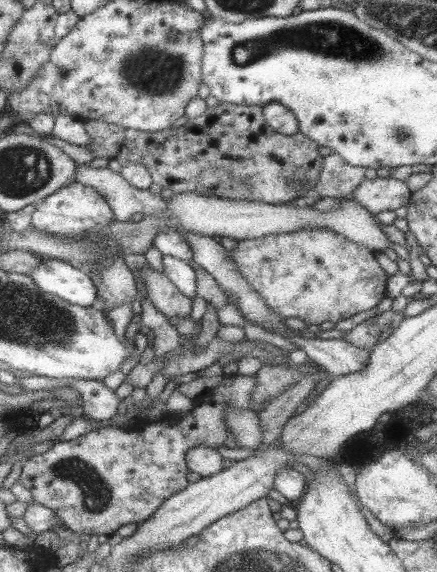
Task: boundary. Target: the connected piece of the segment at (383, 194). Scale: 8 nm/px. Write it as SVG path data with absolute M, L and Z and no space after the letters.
M379 178L365 181L354 190L352 200L375 215L389 210L395 211L409 205L412 196L406 182L395 178Z

